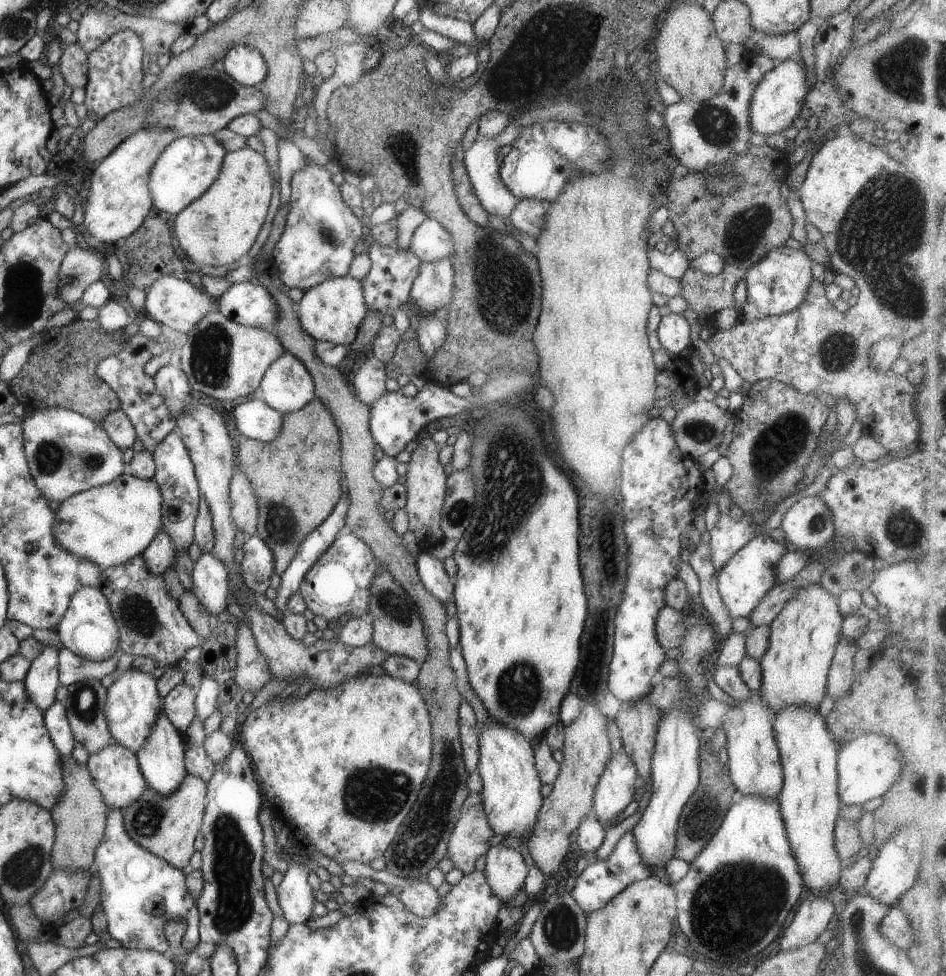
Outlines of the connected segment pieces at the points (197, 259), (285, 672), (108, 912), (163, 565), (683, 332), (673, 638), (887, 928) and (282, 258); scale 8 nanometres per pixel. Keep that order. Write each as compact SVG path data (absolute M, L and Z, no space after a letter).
M247 146L227 151L219 174L201 196L175 215L173 232L185 256L202 270L229 268L253 244L269 206L272 176L265 157Z
M247 607L244 615L248 618L249 628L256 642L258 651L265 657L272 678L289 678L290 684L298 676L311 676L315 686L326 689L358 675L365 668L381 666L388 655L384 650L374 646L370 640L360 647L348 647L341 641L317 640L309 648L305 648L299 639L292 639L284 626L275 617L262 613L255 607Z
M118 809L106 811L104 833L94 852L93 868L100 878L99 901L106 916L106 937L114 938L121 946L130 949L166 954L168 942L163 936L163 925L171 916L181 916L186 921L182 947L190 950L197 944L198 908L186 889L186 870L173 868L131 840Z
M162 528L140 554L144 558L144 565L150 575L164 573L173 565L176 556L169 535Z
M669 313L661 317L656 328L660 345L668 353L677 355L687 348L689 342L689 326L679 313Z
M663 605L657 611L654 631L657 642L665 651L669 648L677 648L687 634L684 617L681 610L675 610L667 605Z
M891 906L880 920L879 932L899 949L909 950L914 944L914 932L906 914L897 906Z
M306 158L309 162L291 176L289 210L271 255L285 288L299 288L303 293L324 280L347 275L355 241L366 230L365 221L355 217L343 202L339 187L330 179L332 174L323 164Z

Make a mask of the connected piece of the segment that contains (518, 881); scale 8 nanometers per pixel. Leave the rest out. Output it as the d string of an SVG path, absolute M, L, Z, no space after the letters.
M501 844L489 847L482 870L490 891L508 906L510 900L523 888L527 866L518 850Z

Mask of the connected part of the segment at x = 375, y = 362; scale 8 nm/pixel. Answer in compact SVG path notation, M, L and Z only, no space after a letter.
M367 356L349 383L354 395L369 406L386 391L385 379L384 364L373 356Z

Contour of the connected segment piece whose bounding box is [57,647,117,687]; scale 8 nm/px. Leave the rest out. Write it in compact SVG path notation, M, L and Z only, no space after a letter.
M62 647L58 651L58 679L61 685L68 687L70 684L75 684L83 679L97 679L103 678L106 674L113 674L115 670L115 664L117 664L117 659L109 657L105 660L100 661L90 661L84 658L75 656L70 650Z

